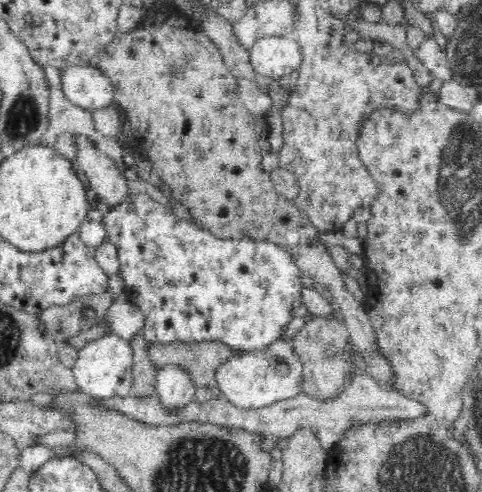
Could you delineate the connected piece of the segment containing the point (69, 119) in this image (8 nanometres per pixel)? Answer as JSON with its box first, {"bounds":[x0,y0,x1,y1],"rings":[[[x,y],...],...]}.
{"bounds":[40,65,101,147],"rings":[[[50,65],[44,67],[46,78],[50,83],[50,103],[48,127],[40,137],[40,143],[48,143],[48,147],[52,147],[58,135],[65,132],[85,135],[94,143],[101,135],[94,129],[91,111],[68,101],[61,90],[60,71],[62,68],[50,67]]]}

